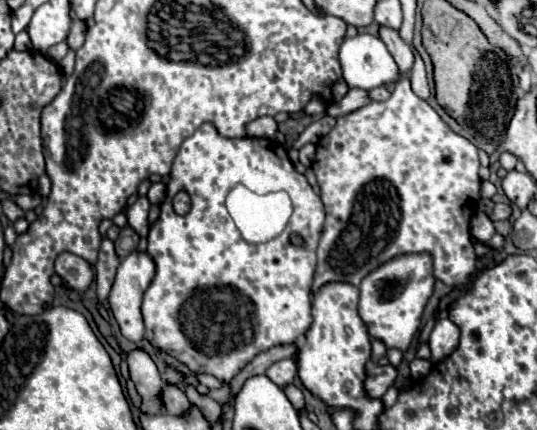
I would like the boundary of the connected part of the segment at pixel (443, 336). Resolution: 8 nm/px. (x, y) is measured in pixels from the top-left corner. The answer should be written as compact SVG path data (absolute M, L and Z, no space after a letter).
M438 320L430 334L430 350L432 362L446 358L456 350L460 340L460 328L450 320Z

